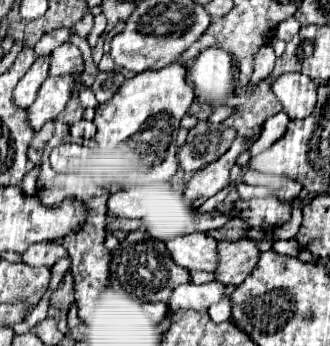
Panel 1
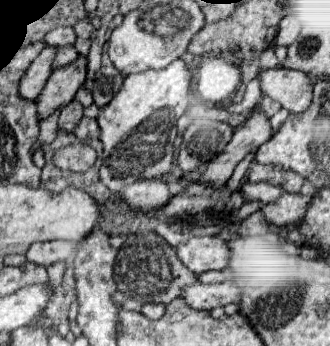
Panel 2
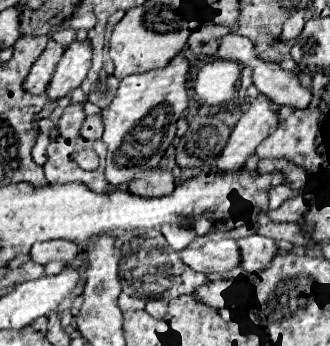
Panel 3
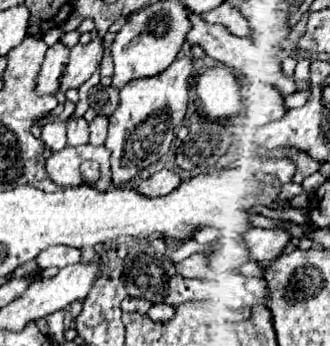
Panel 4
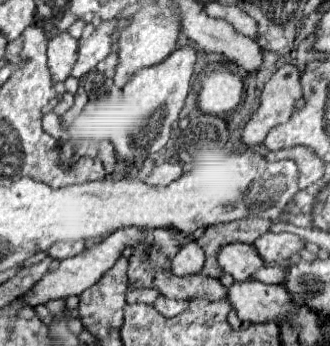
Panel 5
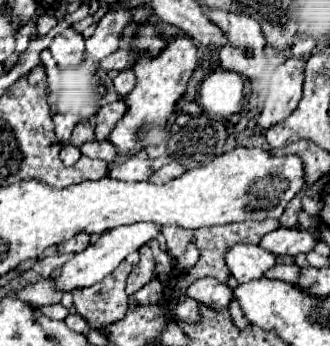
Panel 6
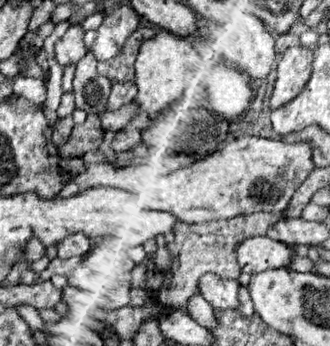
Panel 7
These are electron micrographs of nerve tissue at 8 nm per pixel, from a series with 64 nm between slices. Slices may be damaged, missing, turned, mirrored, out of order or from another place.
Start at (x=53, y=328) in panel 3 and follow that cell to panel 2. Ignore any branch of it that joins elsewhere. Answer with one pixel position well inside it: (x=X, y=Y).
(x=59, y=344)

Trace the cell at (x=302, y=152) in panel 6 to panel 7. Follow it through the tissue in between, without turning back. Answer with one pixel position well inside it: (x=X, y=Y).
(x=326, y=147)

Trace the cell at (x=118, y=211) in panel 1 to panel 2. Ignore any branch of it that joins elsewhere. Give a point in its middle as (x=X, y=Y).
(x=144, y=195)

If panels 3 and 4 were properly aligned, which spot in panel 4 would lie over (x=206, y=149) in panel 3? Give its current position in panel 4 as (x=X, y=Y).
(x=206, y=155)

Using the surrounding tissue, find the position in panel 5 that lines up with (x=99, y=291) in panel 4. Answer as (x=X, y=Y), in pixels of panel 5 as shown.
(x=99, y=285)

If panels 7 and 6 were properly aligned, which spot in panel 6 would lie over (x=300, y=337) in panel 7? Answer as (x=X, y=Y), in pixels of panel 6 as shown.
(x=297, y=344)

